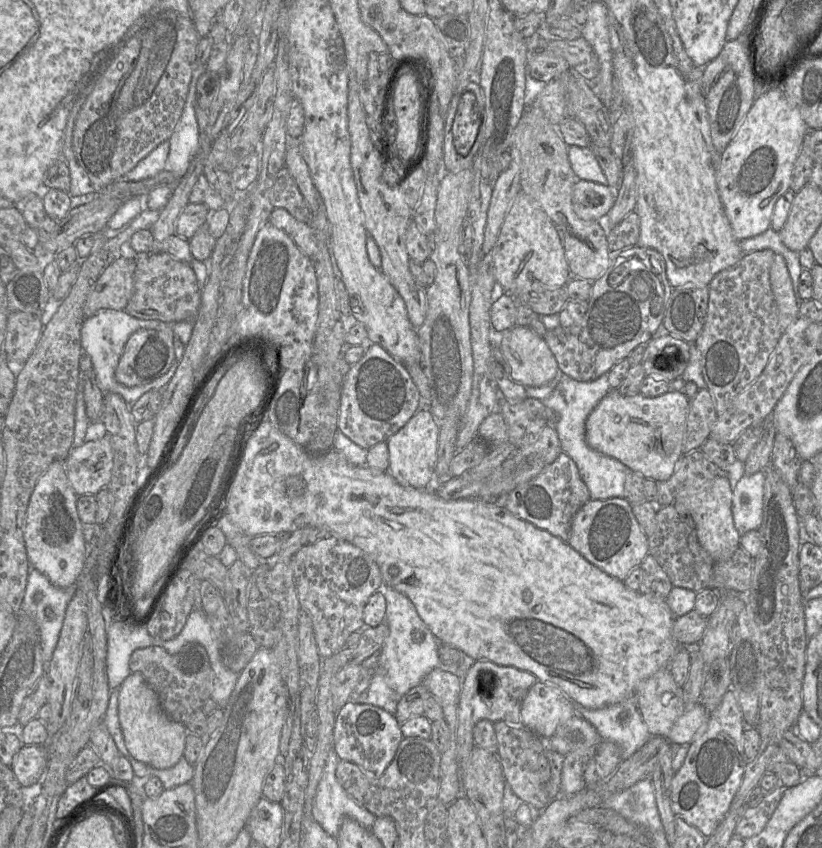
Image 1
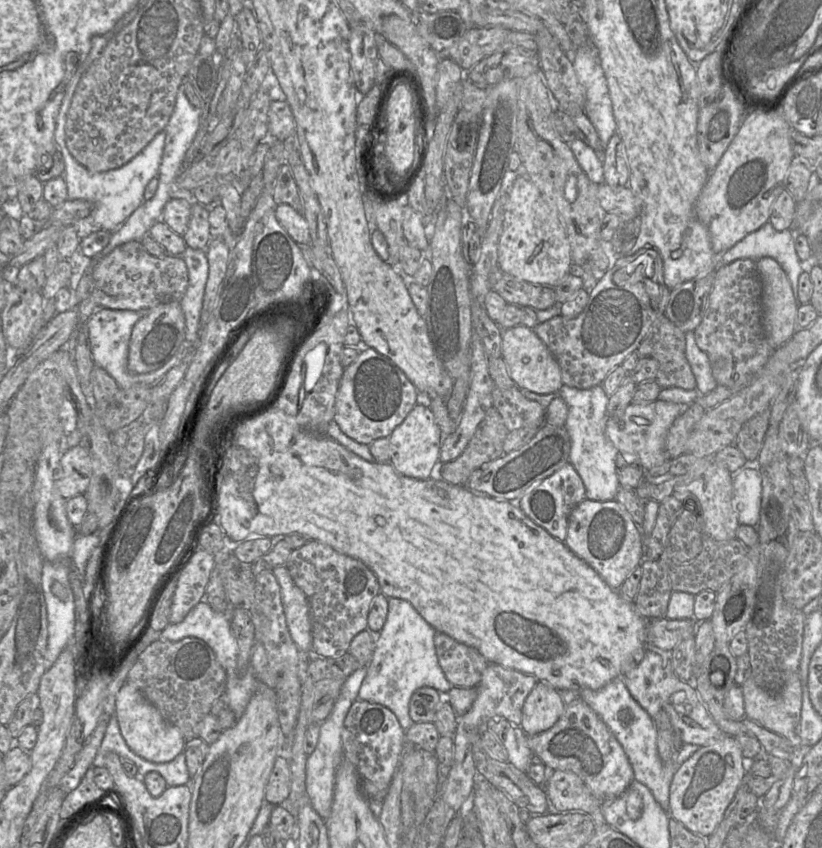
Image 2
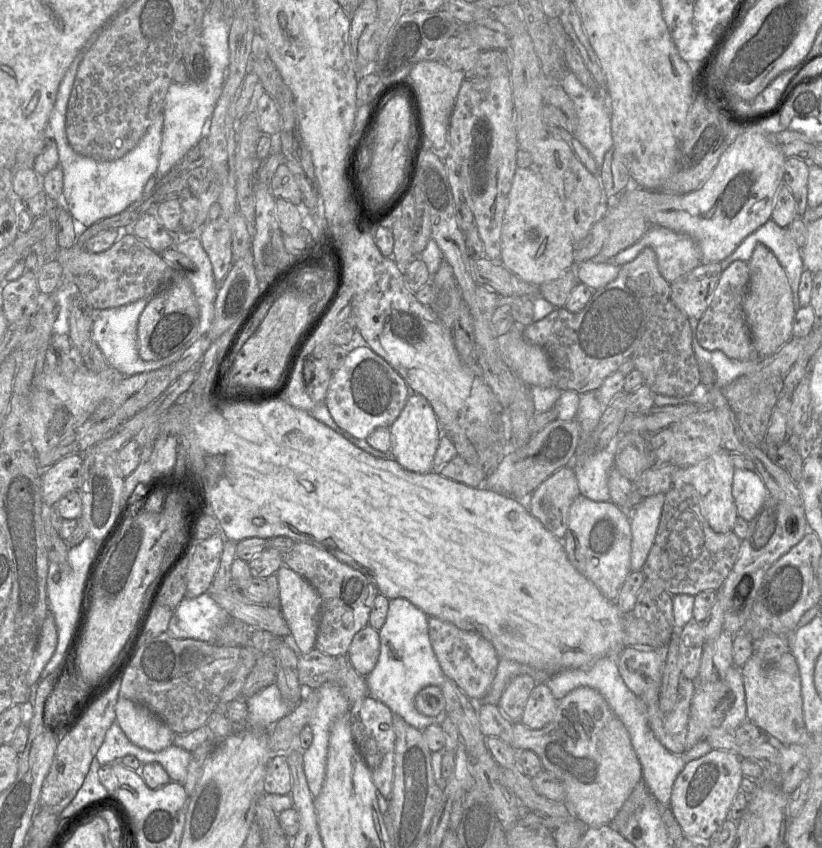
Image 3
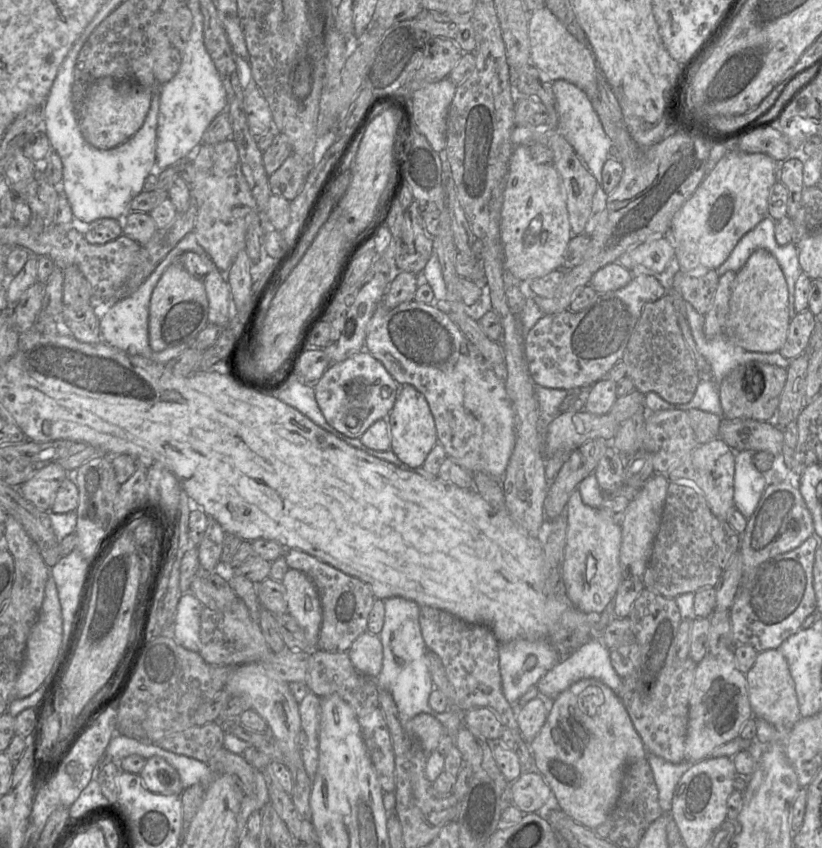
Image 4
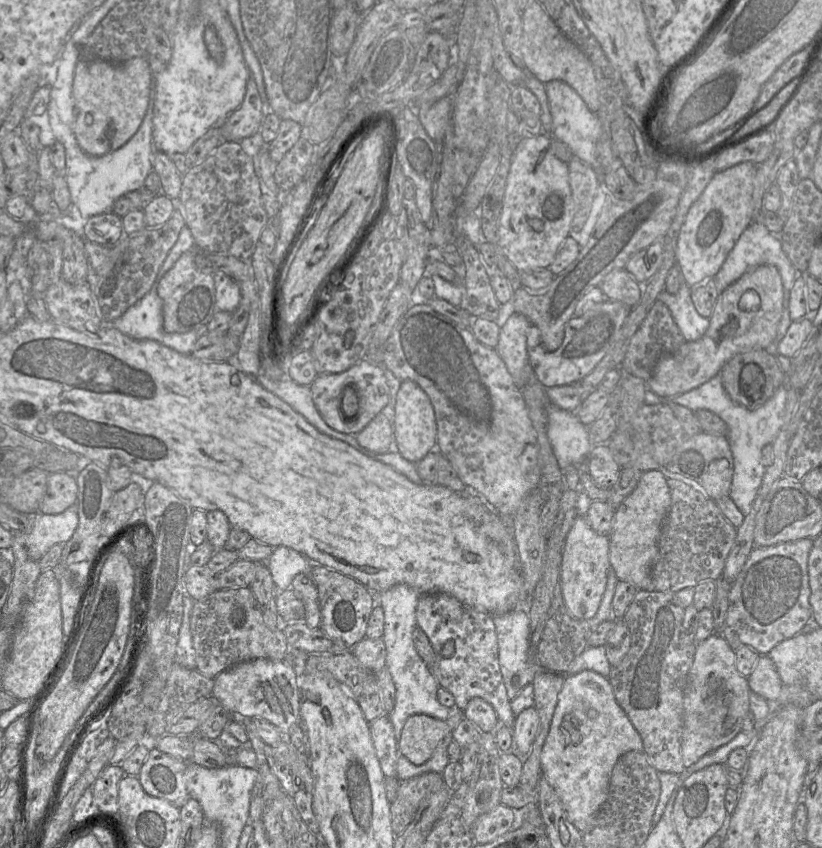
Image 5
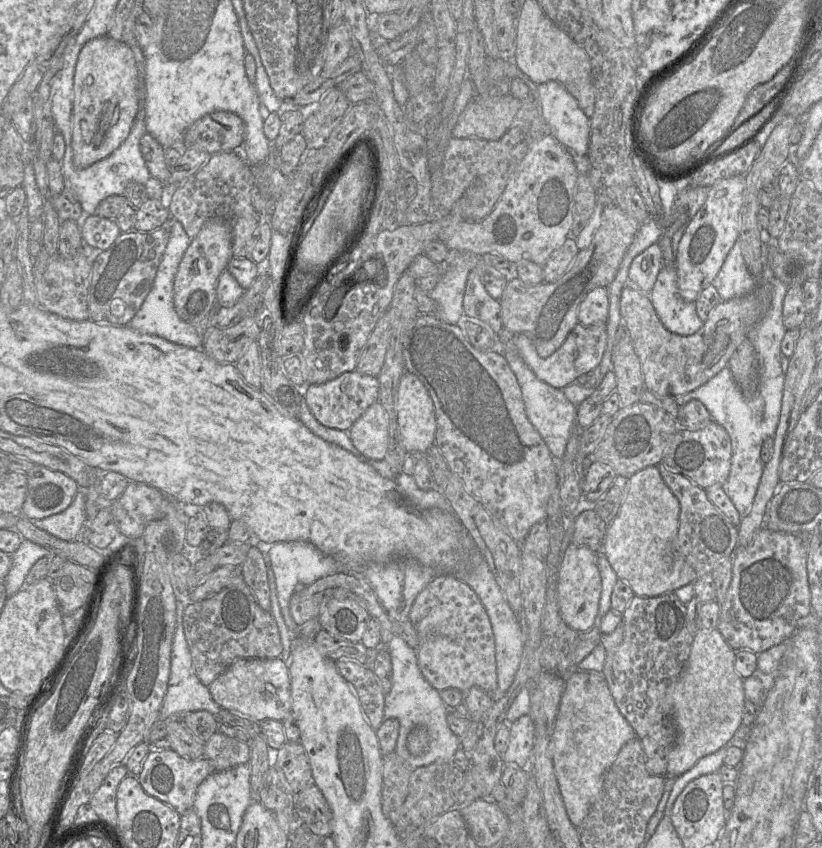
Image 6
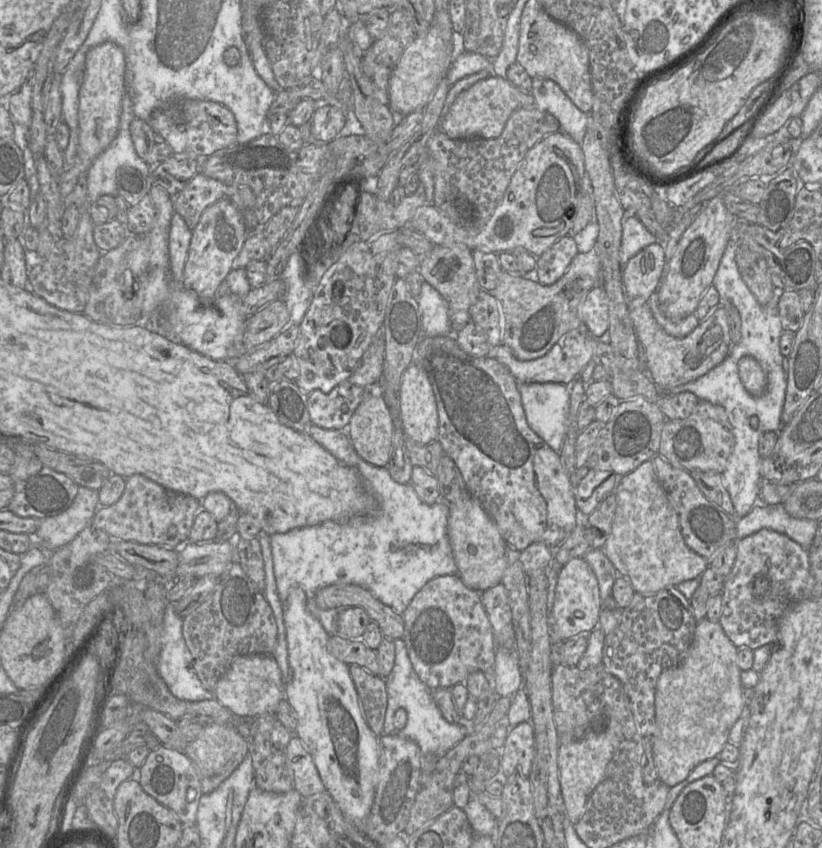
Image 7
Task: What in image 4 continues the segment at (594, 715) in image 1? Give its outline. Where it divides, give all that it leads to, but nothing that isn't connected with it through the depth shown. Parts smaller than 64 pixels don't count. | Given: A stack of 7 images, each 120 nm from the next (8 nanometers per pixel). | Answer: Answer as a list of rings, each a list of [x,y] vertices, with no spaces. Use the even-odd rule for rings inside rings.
[[[594,636],[569,657],[562,659],[537,684],[540,696],[555,699],[581,679],[596,679],[619,695],[622,679],[613,668],[610,649]],[[647,753],[646,759],[654,775],[660,807],[664,813],[670,813],[676,785],[693,763],[684,760],[673,764],[652,753]]]

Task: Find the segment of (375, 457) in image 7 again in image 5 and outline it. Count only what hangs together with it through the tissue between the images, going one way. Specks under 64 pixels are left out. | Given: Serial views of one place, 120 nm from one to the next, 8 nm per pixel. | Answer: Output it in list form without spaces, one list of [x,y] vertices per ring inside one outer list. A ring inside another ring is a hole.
[[[380,412],[355,435],[355,438],[365,450],[374,454],[384,454],[393,449],[391,434],[389,419]]]

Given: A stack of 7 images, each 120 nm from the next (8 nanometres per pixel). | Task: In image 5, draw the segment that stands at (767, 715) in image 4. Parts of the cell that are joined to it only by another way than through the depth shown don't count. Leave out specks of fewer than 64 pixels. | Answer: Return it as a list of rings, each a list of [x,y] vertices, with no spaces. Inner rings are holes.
[[[760,655],[752,673],[747,677],[752,692],[769,702],[779,699],[783,682],[773,660],[768,655]]]

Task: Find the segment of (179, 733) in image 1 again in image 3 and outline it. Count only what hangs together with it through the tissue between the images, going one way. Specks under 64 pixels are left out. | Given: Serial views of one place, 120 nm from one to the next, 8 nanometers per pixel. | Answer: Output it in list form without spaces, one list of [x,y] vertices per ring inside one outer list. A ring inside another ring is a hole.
[[[119,697],[115,713],[116,721],[134,745],[160,752],[173,744],[175,733],[145,706]]]

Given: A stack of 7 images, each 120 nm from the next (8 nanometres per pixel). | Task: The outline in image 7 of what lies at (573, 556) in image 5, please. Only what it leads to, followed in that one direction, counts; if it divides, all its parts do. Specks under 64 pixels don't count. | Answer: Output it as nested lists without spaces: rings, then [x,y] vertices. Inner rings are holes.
[[[583,557],[568,561],[561,568],[555,590],[555,599],[550,614],[549,634],[552,642],[563,643],[577,636],[589,635],[599,627],[602,600],[597,578]]]

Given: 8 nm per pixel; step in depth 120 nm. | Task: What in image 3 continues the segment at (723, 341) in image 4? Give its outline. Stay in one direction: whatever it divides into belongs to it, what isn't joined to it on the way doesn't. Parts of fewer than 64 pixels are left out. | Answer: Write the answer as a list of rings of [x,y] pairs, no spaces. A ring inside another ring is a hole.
[[[688,318],[692,331],[692,347],[695,357],[700,366],[702,363],[709,363],[715,370],[715,385],[723,388],[733,382],[735,379],[752,373],[758,367],[760,358],[747,361],[731,359],[720,350],[708,351],[698,342],[697,327],[699,320]]]

